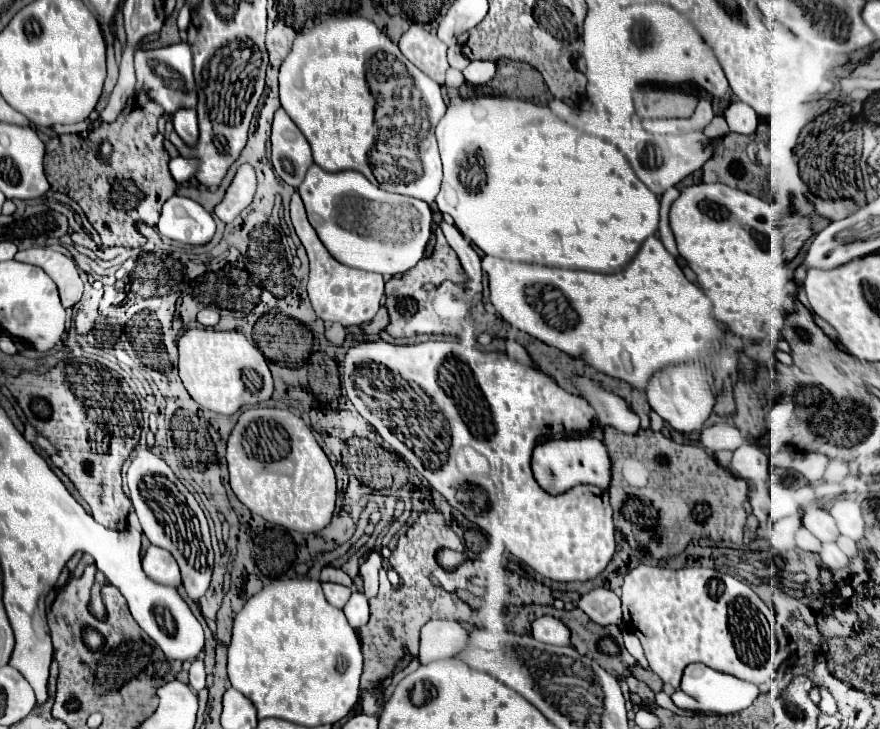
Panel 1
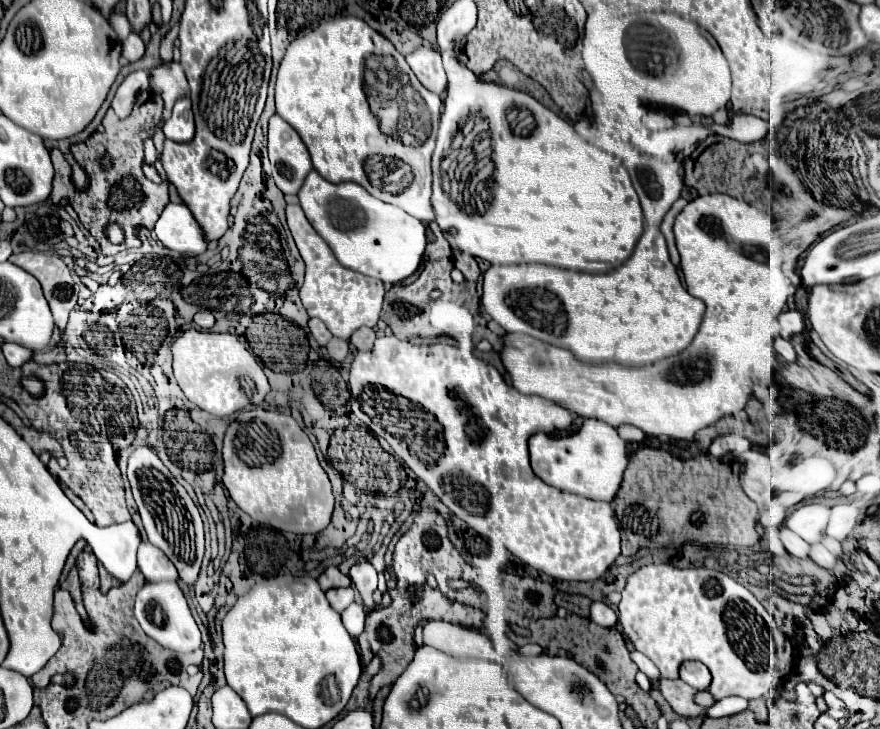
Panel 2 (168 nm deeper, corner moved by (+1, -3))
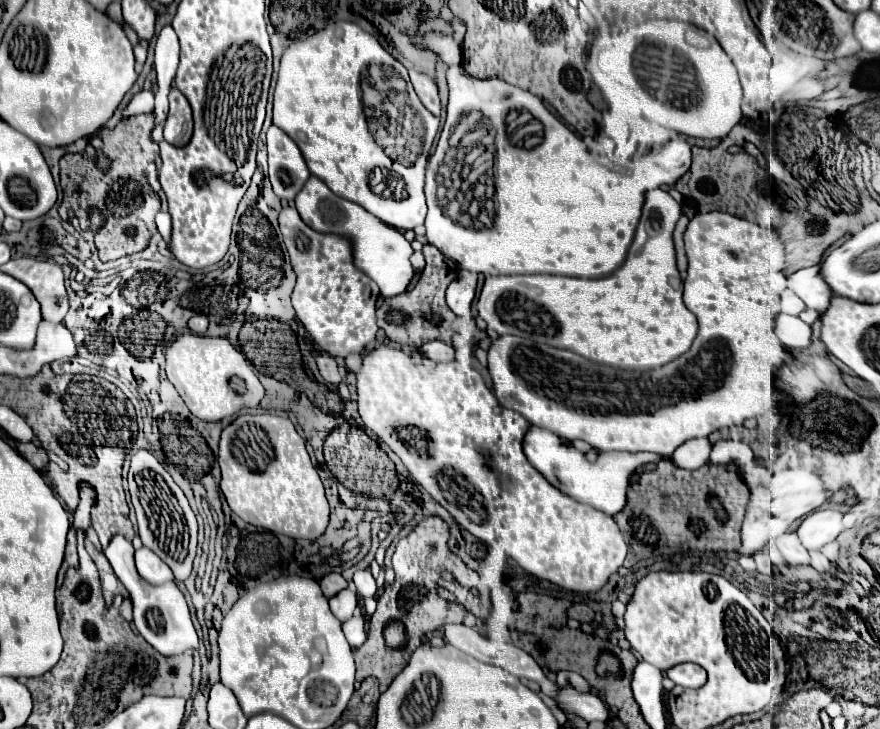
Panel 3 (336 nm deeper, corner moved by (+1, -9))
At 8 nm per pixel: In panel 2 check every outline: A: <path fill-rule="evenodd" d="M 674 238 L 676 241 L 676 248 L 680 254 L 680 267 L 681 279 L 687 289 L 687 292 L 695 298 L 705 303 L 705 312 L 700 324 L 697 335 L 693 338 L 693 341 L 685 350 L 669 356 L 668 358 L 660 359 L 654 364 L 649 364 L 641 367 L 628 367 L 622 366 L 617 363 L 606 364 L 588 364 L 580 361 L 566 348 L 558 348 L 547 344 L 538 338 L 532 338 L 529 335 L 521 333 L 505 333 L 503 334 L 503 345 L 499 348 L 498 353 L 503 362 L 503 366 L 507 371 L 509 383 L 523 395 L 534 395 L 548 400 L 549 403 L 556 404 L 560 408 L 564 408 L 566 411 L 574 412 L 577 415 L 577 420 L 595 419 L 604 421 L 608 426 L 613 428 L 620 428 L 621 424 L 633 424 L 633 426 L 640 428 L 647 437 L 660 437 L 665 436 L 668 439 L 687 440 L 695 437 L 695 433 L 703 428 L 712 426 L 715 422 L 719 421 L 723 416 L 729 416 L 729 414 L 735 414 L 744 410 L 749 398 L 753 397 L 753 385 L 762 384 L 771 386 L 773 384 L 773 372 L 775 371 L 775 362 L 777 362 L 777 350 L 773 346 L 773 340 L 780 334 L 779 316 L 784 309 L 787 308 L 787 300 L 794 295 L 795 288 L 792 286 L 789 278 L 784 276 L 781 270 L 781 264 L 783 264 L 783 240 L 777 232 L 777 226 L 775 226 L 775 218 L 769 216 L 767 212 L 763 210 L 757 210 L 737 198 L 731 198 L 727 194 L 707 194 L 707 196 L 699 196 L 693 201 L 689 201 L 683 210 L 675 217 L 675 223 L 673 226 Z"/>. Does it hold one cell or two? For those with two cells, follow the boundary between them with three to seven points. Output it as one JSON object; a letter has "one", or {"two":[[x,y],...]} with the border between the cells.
{"A":"one"}

